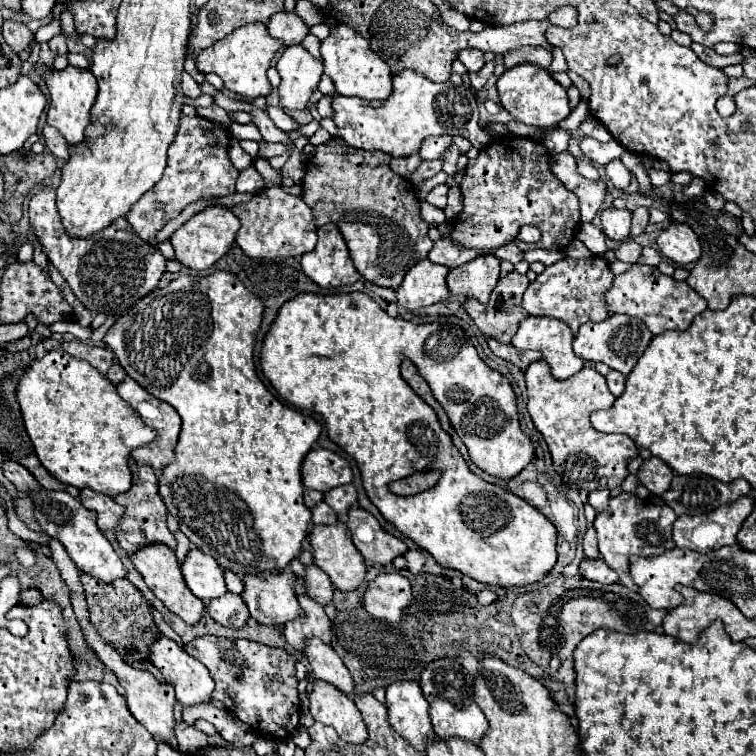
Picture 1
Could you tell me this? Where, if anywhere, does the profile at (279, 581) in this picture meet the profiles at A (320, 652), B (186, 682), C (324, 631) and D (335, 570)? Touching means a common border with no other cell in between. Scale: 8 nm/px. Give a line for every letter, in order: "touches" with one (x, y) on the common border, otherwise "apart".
A: apart
B: apart
C: touches (297, 616)
D: apart

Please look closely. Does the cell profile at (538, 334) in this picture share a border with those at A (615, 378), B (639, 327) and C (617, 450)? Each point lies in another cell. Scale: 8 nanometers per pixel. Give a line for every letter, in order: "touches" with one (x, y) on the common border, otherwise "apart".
A: apart
B: touches (576, 353)
C: touches (556, 377)

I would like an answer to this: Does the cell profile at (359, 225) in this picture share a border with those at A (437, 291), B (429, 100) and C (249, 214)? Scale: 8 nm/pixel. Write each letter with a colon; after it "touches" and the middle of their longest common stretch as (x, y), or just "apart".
A: touches (409, 269)
B: touches (364, 149)
C: touches (311, 210)

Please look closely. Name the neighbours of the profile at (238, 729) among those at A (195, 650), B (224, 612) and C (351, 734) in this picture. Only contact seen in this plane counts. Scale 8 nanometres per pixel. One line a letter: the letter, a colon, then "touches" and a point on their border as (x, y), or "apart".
A: touches (241, 721)
B: apart
C: apart

